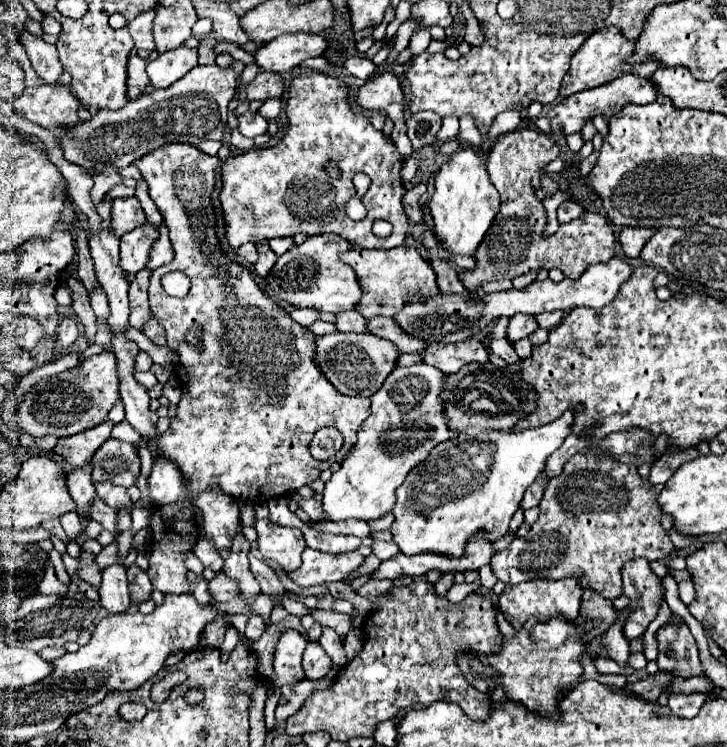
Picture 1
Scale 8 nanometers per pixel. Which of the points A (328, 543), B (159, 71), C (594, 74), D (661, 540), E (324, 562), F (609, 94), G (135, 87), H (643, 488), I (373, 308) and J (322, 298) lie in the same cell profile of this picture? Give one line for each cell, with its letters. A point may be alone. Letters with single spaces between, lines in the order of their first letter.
A
B
C
D H
E
F
G
I
J

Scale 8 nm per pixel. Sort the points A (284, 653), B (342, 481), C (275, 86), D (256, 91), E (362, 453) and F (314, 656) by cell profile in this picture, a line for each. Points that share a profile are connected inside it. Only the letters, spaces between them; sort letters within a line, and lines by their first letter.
A
B E
C D
F

